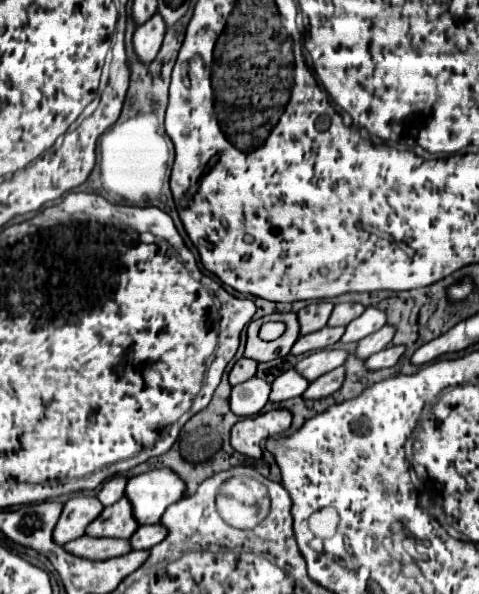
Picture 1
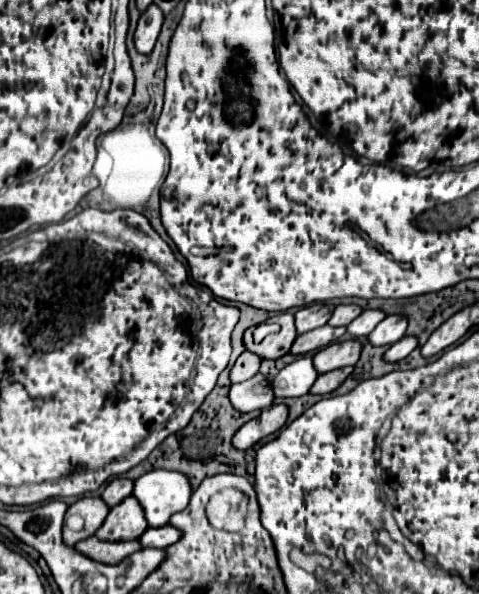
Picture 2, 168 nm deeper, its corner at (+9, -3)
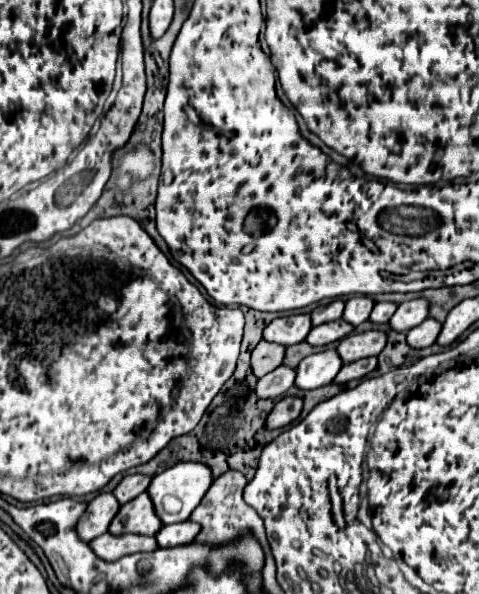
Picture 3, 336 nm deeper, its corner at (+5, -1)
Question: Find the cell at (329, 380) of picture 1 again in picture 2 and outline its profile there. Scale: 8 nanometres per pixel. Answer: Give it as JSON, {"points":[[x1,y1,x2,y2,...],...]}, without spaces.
{"points":[[347,366,347,368,339,368,339,370,333,370,333,372,321,374,317,378,315,386,311,388,311,394,329,394,329,392,337,390,351,372,353,372,353,366]]}

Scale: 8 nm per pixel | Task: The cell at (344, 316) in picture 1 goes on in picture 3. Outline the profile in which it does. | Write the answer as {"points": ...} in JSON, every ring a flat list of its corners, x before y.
{"points":[[357,296,345,302,345,310,343,310,343,320,347,320,353,326,359,326,361,322,365,322,371,314,373,308,373,300,367,296]]}

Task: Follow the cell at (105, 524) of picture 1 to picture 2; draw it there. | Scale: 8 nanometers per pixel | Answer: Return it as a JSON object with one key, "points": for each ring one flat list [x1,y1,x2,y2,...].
{"points":[[129,496,121,504,113,506,103,526,95,532,103,540,133,540,147,530,147,520,137,498]]}

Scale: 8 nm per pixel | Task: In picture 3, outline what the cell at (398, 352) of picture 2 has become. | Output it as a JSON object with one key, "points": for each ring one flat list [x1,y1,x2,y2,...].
{"points":[[427,318,425,322,421,322,419,326,415,326,407,332,407,344,411,348,427,348,437,340,439,332,441,332,441,324,437,320]]}

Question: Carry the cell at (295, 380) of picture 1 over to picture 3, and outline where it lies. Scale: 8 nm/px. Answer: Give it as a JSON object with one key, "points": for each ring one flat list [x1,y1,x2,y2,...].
{"points":[[333,348,311,354,311,356,303,358,299,362,299,366,295,368,295,372,297,372,295,386,299,390,315,390,315,388,327,386,327,384,331,384,331,380,335,378,335,374,339,372,341,366,343,366,343,362,339,360,339,356]]}

